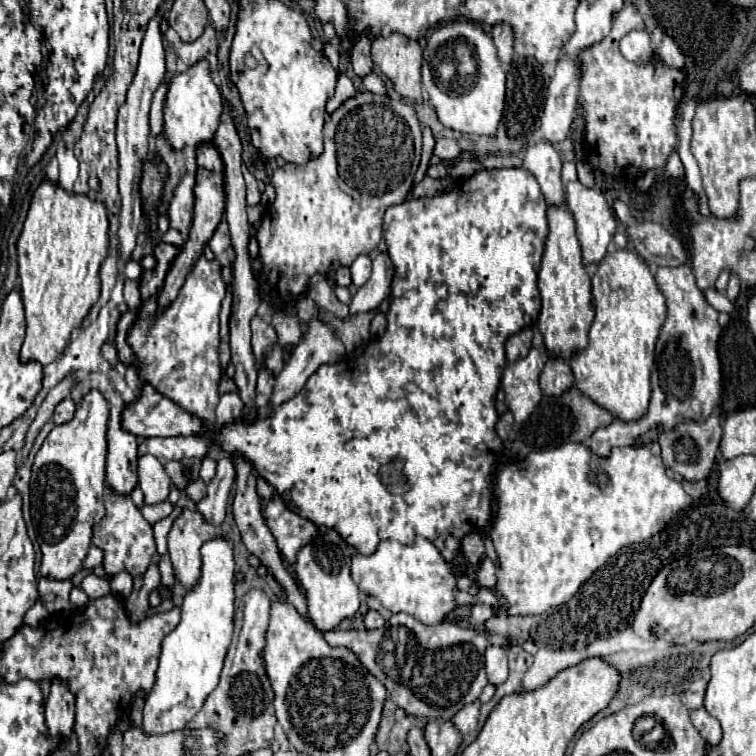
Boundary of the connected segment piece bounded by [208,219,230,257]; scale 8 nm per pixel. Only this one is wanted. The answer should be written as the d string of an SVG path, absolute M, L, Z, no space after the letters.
M222 219L220 221L220 225L218 225L218 229L214 231L214 235L212 235L212 239L210 239L210 249L214 251L214 255L216 257L220 257L224 251L226 251L226 247L230 247L230 233L228 233L228 223Z

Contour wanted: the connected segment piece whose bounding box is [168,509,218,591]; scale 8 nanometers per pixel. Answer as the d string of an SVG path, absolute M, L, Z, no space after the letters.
M182 509L182 515L174 521L168 533L168 551L174 567L174 577L190 591L198 583L202 557L200 547L206 539L218 535L216 527L208 523L198 511Z

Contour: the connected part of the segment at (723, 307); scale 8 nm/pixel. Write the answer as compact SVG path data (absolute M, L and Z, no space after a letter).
M708 289L708 291L704 291L704 295L706 295L708 303L710 303L716 311L724 311L724 313L732 313L732 311L734 311L732 301L730 301L724 293L718 293L716 289Z

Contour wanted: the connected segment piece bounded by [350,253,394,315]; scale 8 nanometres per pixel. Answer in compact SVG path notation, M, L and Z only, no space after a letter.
M378 253L378 257L372 261L372 277L352 297L350 315L376 309L390 295L392 277L394 277L394 265L390 263L388 253Z

